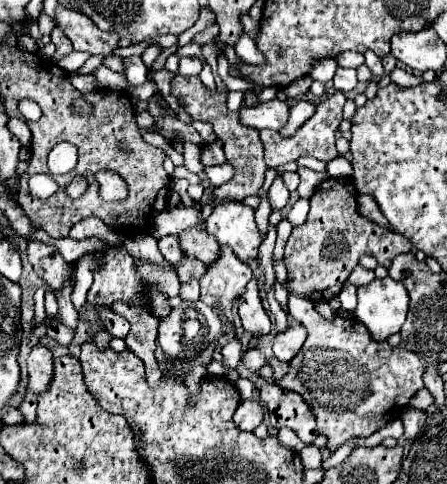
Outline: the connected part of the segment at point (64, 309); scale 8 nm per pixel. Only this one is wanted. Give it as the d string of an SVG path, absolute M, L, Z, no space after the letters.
M73 279L57 293L59 301L58 322L76 329L79 325L79 317L73 303L71 303L71 289L73 289Z

